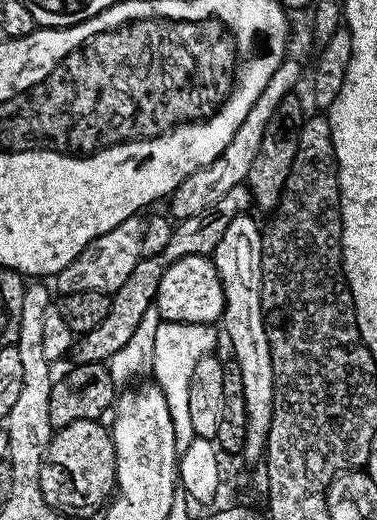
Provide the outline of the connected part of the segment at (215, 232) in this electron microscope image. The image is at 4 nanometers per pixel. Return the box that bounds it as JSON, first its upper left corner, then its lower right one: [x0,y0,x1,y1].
[70,184,253,365]

